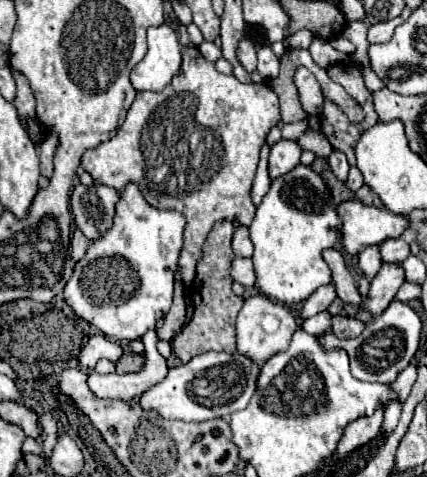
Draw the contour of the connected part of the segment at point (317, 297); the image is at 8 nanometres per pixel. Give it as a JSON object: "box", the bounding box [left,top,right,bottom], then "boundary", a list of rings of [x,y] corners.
{"box":[300,284,336,320],"boundary":[[[332,284],[318,288],[318,292],[314,292],[314,294],[304,302],[304,306],[302,306],[302,310],[300,310],[300,318],[306,320],[306,318],[310,318],[310,316],[316,316],[318,312],[324,312],[324,310],[332,304],[334,298],[336,298],[336,292],[334,292],[334,286],[332,286]]]}

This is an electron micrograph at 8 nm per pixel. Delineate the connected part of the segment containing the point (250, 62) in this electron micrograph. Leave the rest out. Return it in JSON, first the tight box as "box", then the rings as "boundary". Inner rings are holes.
{"box":[236,36,256,74],"boundary":[[[248,36],[238,44],[236,58],[246,68],[248,74],[252,74],[256,70],[256,50],[254,50],[254,42]]]}

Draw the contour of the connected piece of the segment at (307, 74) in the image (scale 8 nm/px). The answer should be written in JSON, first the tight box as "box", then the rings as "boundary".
{"box":[294,68,324,116],"boundary":[[[298,68],[294,74],[294,82],[296,82],[298,94],[300,94],[300,100],[306,108],[306,112],[310,116],[320,116],[324,102],[322,102],[322,90],[320,90],[314,74],[306,68]]]}

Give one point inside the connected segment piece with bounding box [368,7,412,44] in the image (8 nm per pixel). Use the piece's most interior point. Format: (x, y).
(383, 32)

